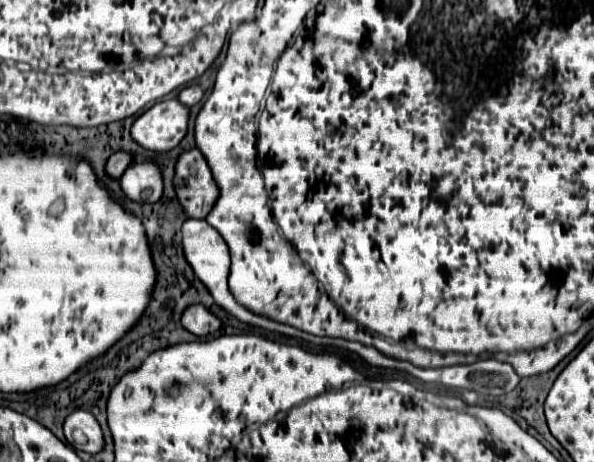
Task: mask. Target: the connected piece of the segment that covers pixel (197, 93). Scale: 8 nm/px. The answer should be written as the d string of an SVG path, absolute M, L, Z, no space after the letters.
M191 84L191 86L187 86L187 88L181 90L179 102L187 104L187 106L193 106L193 104L197 104L203 98L203 94L205 94L205 90L199 84Z

